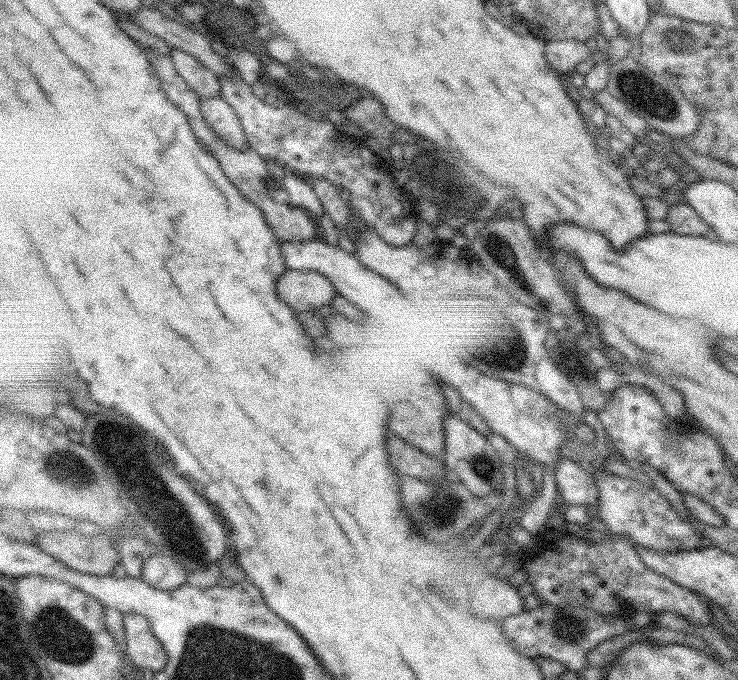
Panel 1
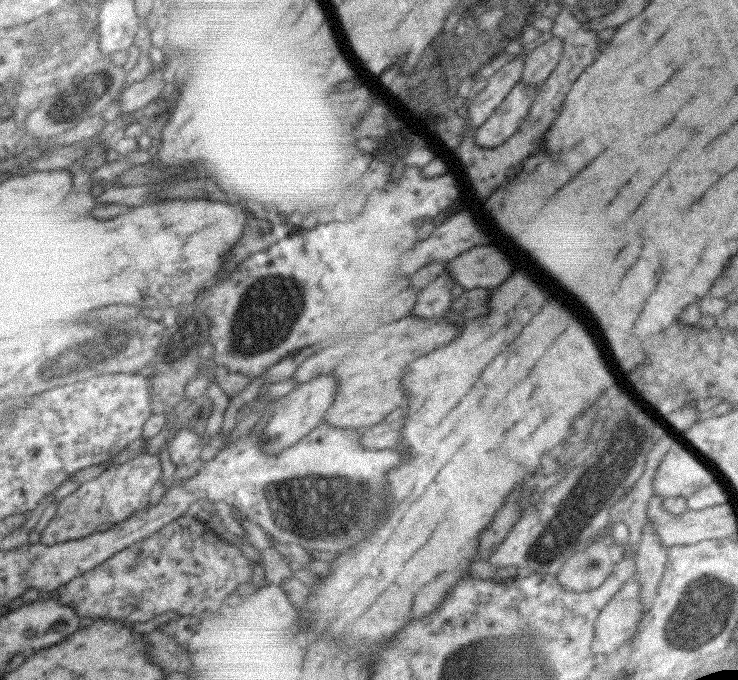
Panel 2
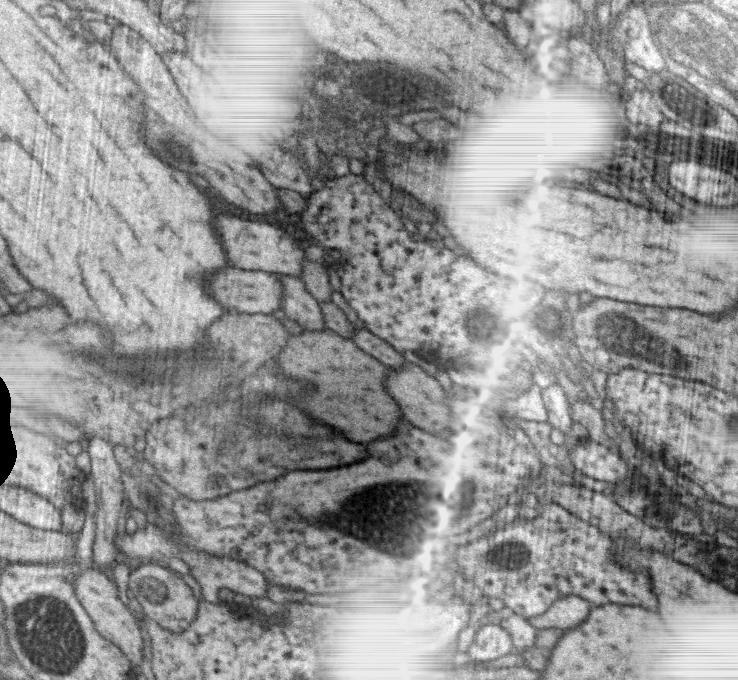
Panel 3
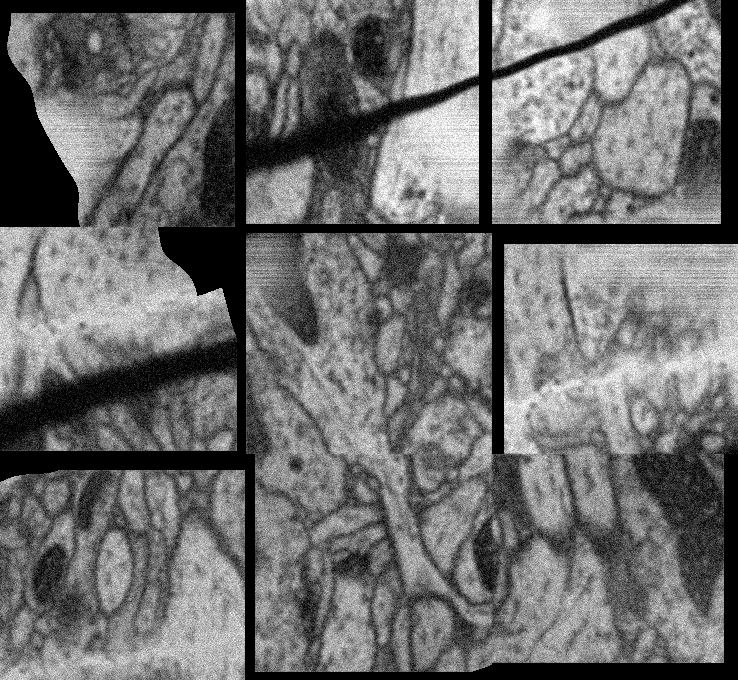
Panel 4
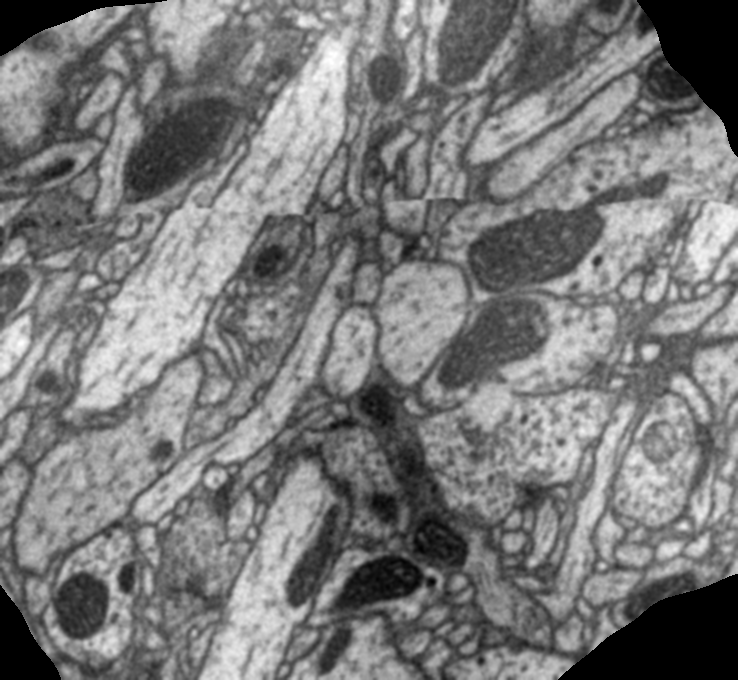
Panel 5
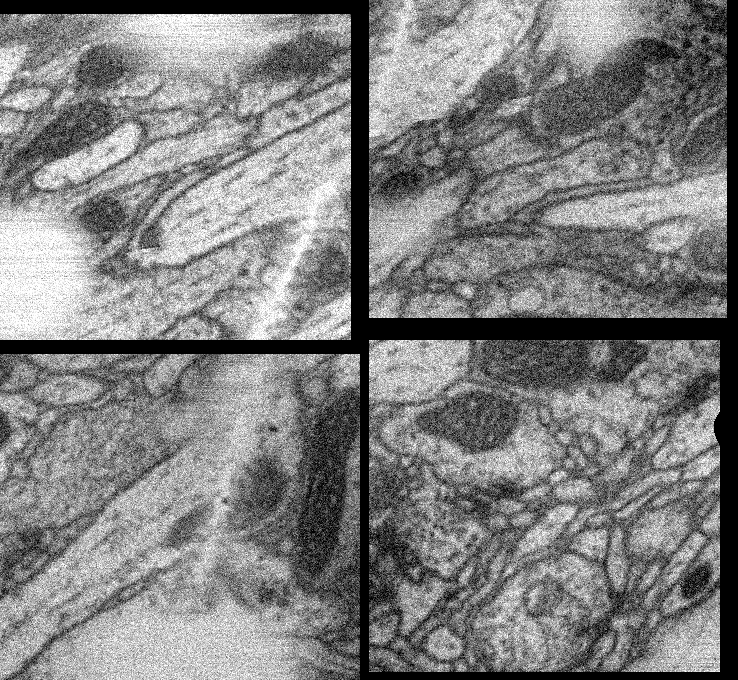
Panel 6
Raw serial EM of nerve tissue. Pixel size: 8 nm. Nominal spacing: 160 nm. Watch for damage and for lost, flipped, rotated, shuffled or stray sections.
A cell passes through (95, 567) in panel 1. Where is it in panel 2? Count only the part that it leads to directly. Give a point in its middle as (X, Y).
(716, 522)

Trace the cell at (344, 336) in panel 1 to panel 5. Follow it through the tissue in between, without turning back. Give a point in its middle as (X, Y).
(405, 207)

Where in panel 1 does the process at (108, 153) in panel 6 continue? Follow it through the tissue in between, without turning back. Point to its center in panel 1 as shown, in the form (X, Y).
(718, 205)

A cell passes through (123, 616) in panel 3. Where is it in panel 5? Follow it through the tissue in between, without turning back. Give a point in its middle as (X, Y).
(720, 368)

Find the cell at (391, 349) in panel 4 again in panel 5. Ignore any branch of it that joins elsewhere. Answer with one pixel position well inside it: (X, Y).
(544, 536)

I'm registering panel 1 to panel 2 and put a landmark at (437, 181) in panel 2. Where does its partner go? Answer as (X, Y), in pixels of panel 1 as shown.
(320, 197)

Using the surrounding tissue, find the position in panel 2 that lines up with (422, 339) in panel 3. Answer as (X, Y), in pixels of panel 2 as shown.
(329, 316)

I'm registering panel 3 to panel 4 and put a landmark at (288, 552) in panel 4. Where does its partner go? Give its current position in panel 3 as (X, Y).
(100, 418)

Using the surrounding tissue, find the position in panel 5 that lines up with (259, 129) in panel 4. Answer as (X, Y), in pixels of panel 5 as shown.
(101, 112)

